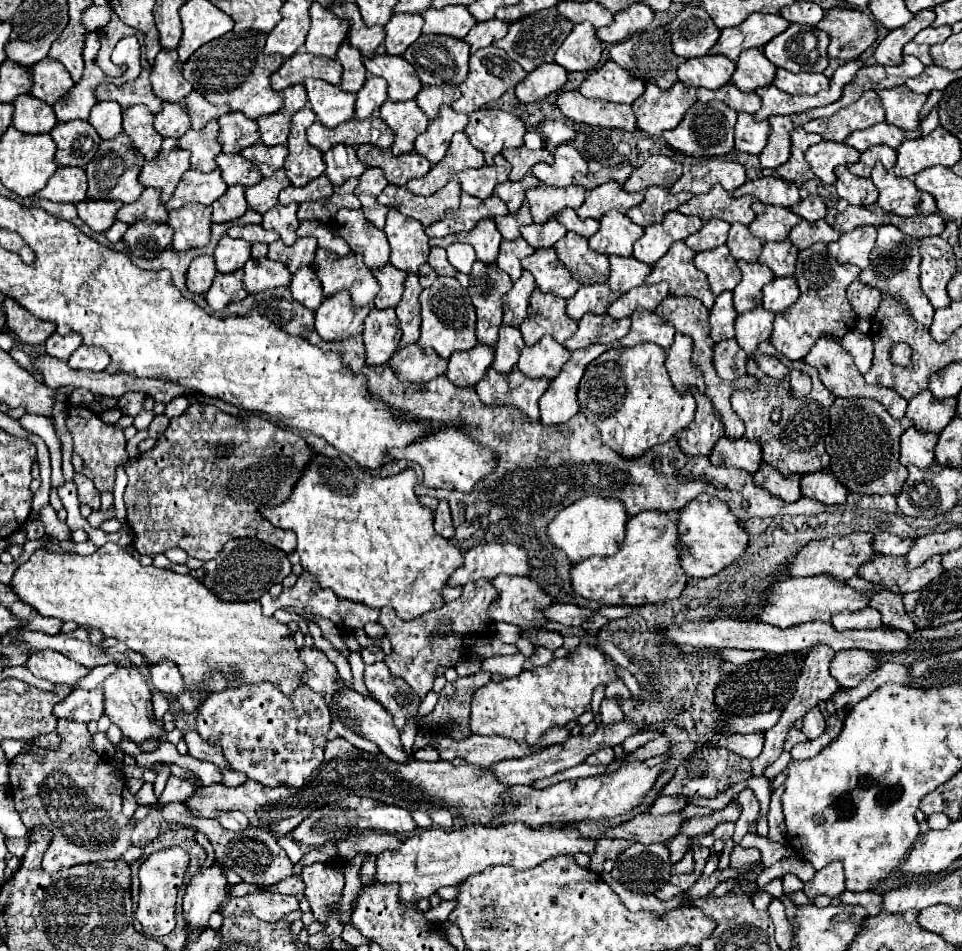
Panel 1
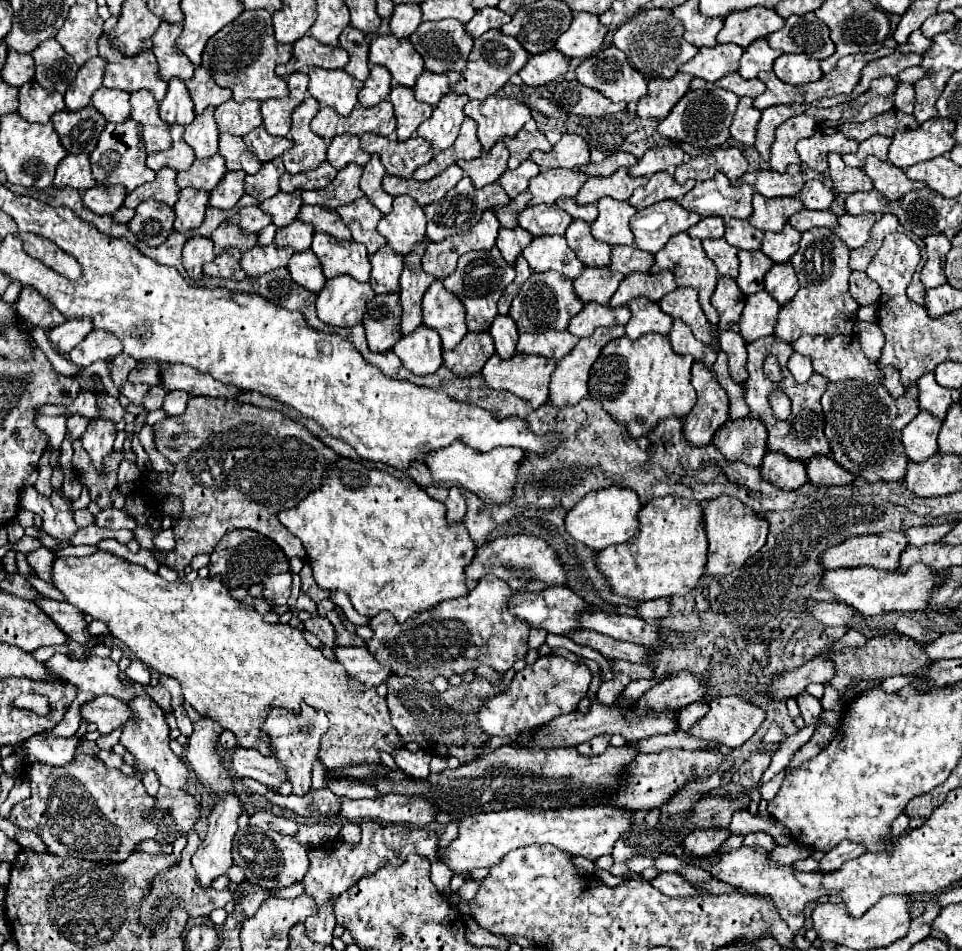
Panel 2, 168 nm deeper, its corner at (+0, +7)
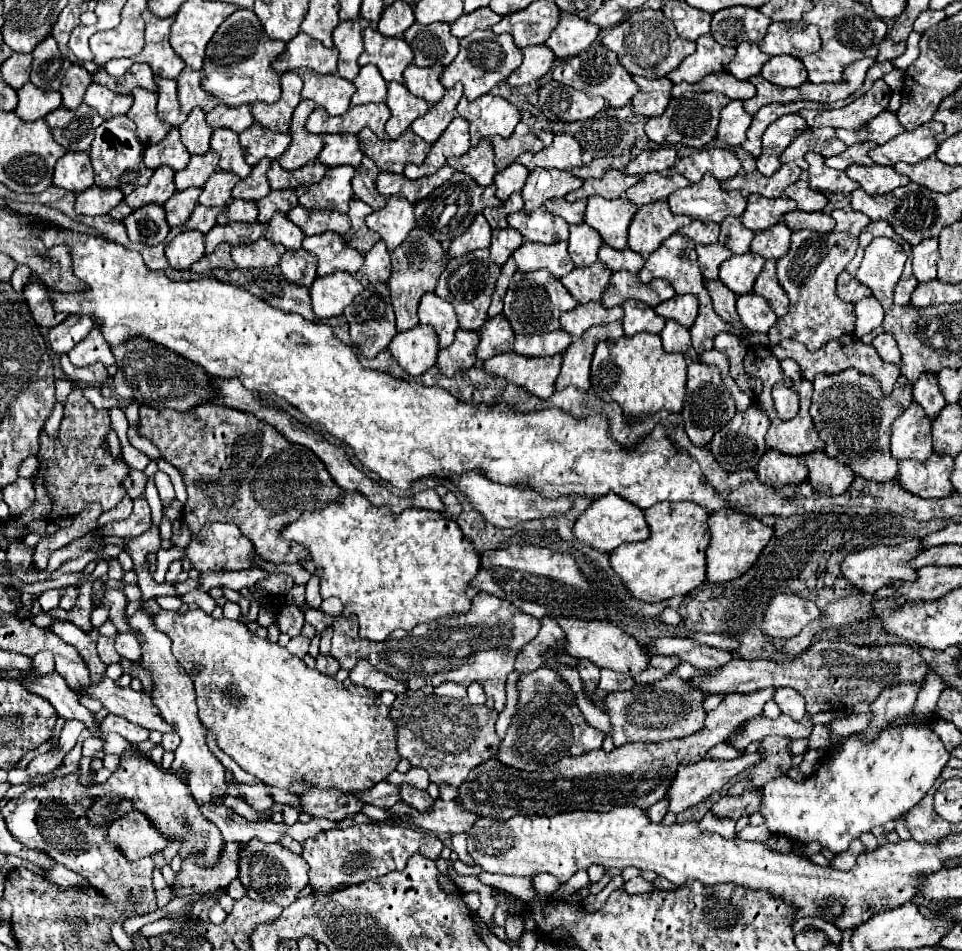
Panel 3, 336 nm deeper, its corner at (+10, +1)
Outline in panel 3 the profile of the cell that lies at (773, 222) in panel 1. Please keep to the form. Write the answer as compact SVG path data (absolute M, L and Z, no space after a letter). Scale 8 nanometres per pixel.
M748 195L748 207L742 213L740 221L744 227L758 233L776 225L784 213L794 209L796 209L796 203L792 199L784 199L784 197L766 199L760 195Z

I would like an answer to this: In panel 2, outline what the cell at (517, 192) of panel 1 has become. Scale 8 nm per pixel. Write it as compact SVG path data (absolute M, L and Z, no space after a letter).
M526 159L526 161L522 161L514 171L510 171L510 169L504 171L498 181L500 181L500 185L504 187L504 191L508 193L508 197L514 199L518 193L522 193L522 191L528 189L528 181L530 181L538 171L540 171L538 165L536 165L534 161L530 161L530 159Z

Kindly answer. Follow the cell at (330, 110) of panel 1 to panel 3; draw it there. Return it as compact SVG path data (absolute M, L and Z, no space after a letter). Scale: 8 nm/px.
M298 69L298 75L304 81L302 99L314 101L318 107L324 107L330 115L344 115L350 107L350 97L354 95L354 85L340 75L320 75L310 69Z

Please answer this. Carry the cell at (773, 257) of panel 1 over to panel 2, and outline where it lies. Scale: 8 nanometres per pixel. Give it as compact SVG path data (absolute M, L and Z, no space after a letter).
M790 223L784 225L784 229L780 233L764 233L764 241L762 241L762 251L774 261L774 263L786 263L790 261L790 257L796 253L798 243L800 243L802 233L796 231Z

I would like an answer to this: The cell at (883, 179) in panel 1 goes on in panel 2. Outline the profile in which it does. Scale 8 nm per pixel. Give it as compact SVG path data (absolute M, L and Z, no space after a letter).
M868 157L866 165L862 169L872 179L874 187L880 189L890 201L896 201L898 197L902 197L904 193L908 193L912 189L924 187L922 183L908 179L900 167L892 165L890 161L880 161L878 157Z

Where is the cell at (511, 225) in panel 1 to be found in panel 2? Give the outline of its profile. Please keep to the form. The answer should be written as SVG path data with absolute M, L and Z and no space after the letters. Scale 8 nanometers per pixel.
M524 191L516 199L512 199L508 205L496 207L492 211L496 213L496 217L498 217L498 221L500 221L502 227L516 227L518 225L518 219L516 217L518 217L520 211L526 209L528 201L530 201L530 191Z

